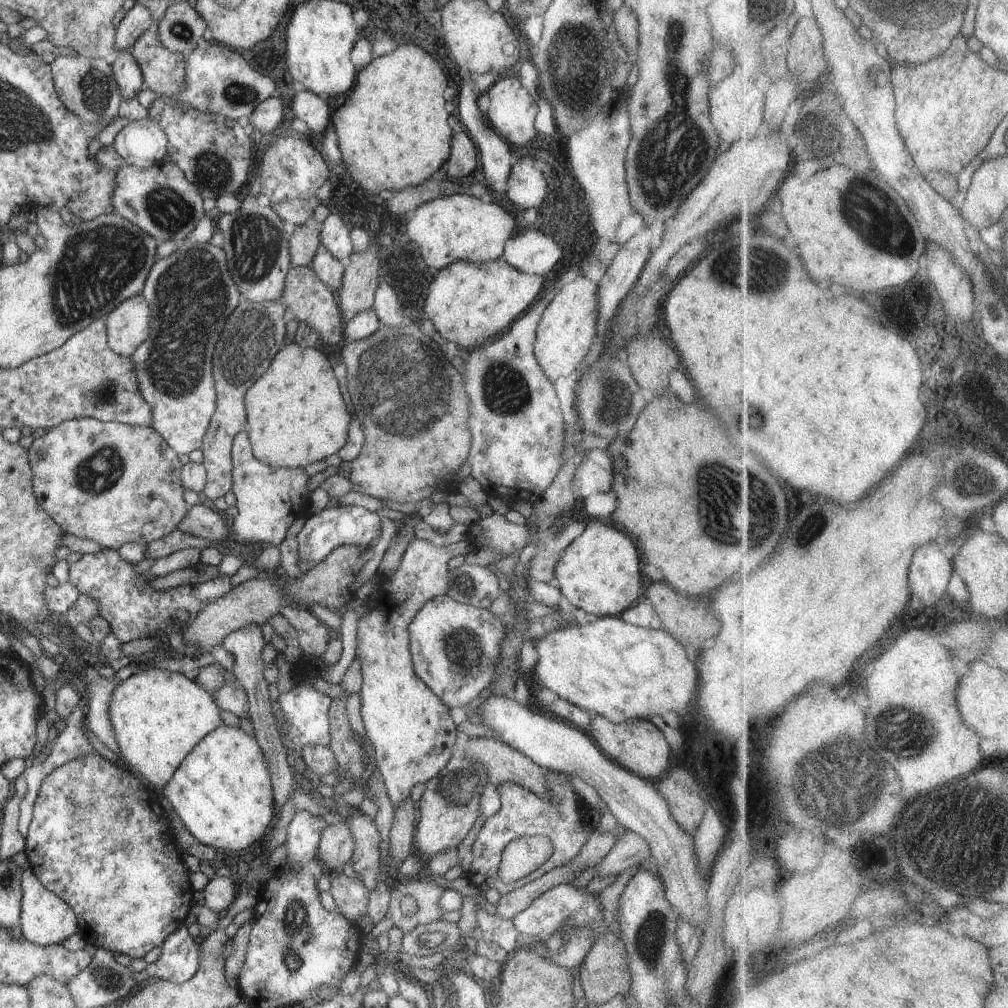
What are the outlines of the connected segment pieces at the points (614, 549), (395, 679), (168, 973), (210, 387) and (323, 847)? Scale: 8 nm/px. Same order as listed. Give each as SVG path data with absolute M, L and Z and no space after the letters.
M600 518L590 520L586 530L564 550L555 567L564 603L598 617L614 617L639 602L644 588L635 545L624 532L600 522Z
M415 538L408 544L408 548L402 555L398 570L379 583L378 592L384 592L384 596L378 595L375 600L368 601L370 612L366 612L357 621L355 658L360 662L363 678L358 693L362 702L360 712L366 730L364 739L374 766L382 775L388 798L392 800L394 808L398 808L406 798L410 797L410 790L416 784L431 781L438 776L451 759L450 754L458 731L450 716L450 708L414 672L409 648L408 625L425 602L448 594L448 560L459 554L466 555L473 550L468 540L440 547Z
M183 924L161 944L158 960L146 964L142 972L133 973L133 978L135 982L154 978L179 985L190 980L198 972L200 961L200 944L195 942Z
M188 240L188 242L182 244L170 256L157 259L146 277L141 295L144 296L144 299L150 306L150 310L152 310L152 330L150 330L150 338L147 338L142 342L142 344L136 348L136 352L133 352L132 356L129 357L134 363L134 368L136 368L138 388L144 397L144 400L146 400L148 406L150 406L152 410L151 427L164 438L164 440L171 446L172 450L175 450L182 456L182 454L189 454L192 450L202 448L204 436L206 436L206 431L210 426L212 415L216 412L217 396L213 377L215 344L218 342L220 334L224 332L222 326L224 326L224 322L228 320L228 314L230 314L242 301L241 292L228 270L225 252L222 247L216 248L216 246L210 243L192 242L192 240Z
M347 821L341 824L329 824L324 828L317 848L316 858L322 865L335 869L352 862L355 844Z

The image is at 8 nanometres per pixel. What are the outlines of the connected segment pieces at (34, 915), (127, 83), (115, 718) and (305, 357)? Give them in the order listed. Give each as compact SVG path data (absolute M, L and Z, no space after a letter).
M23 870L21 878L23 894L19 923L23 939L42 946L61 945L66 938L80 931L76 913L67 902L60 900L56 894L44 888L30 870Z
M117 50L111 67L123 98L135 98L144 89L144 78L131 50Z
M146 668L120 681L110 698L110 722L120 746L122 760L131 770L138 770L153 788L162 790L170 782L175 770L182 764L190 751L213 730L223 724L220 712L213 696L196 681L188 679L182 673L166 669Z
M296 343L284 345L276 353L264 376L260 376L248 389L245 396L247 410L247 432L254 458L262 464L276 468L303 469L306 466L336 454L347 446L347 432L352 415L340 392L338 378L328 358L314 347L301 347Z

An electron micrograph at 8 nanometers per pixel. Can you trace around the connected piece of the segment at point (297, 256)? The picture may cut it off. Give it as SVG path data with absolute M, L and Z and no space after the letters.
M305 224L296 225L289 235L289 252L292 266L310 267L318 247L321 245L319 234L306 227Z

